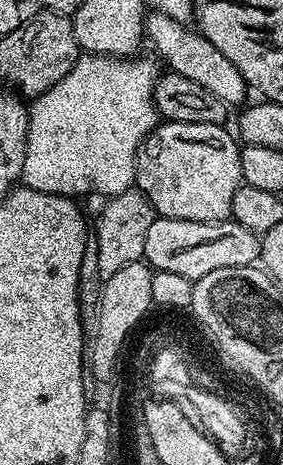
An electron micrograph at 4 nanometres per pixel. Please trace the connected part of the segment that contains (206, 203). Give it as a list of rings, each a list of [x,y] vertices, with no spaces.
[[[163,121],[144,139],[134,165],[134,180],[154,205],[155,215],[197,222],[225,222],[230,218],[232,196],[243,181],[240,146],[226,129],[225,125]]]

